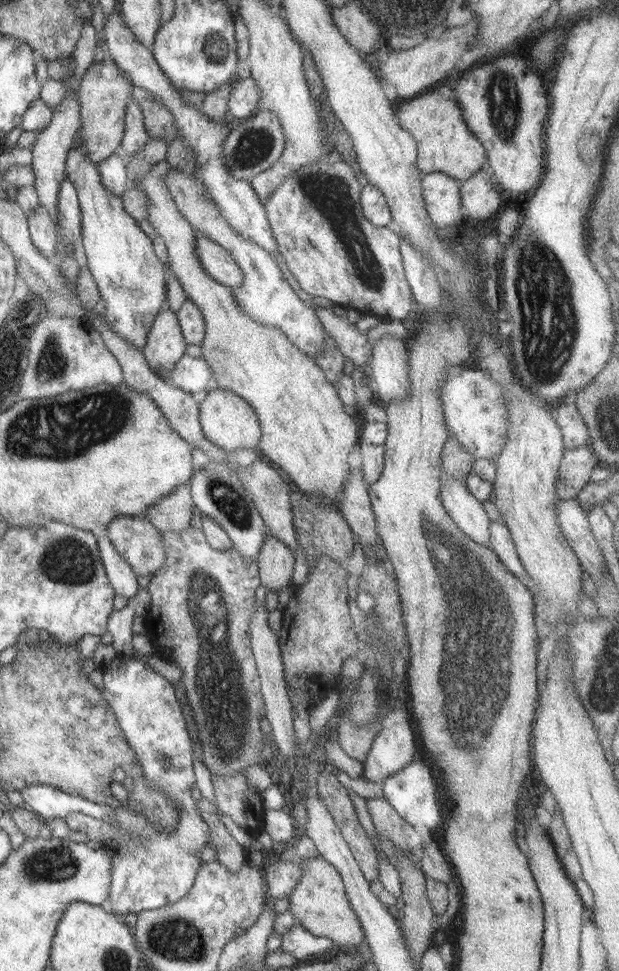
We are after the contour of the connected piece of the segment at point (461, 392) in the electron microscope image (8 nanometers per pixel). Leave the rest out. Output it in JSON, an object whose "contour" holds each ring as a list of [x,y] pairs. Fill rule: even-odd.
{"contour":[[[453,369],[440,385],[440,402],[448,431],[476,459],[496,460],[506,445],[508,398],[502,386],[496,384],[486,371]]]}

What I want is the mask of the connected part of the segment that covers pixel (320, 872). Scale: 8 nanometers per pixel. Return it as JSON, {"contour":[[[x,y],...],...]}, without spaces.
{"contour":[[[318,855],[315,858],[304,858],[300,873],[302,876],[298,884],[288,896],[290,902],[288,911],[298,920],[299,925],[313,936],[328,938],[332,943],[338,944],[342,950],[346,950],[349,946],[358,949],[362,944],[366,944],[364,930],[350,907],[338,869]]]}

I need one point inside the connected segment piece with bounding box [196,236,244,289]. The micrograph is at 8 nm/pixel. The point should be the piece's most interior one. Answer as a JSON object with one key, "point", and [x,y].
{"point":[217,262]}

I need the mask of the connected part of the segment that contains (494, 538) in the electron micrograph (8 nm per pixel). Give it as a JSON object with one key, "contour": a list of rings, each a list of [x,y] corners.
{"contour":[[[500,520],[491,521],[489,529],[493,552],[499,557],[499,560],[508,571],[530,588],[532,586],[532,579],[530,579],[528,571],[524,569],[518,553],[516,553],[510,529]]]}

